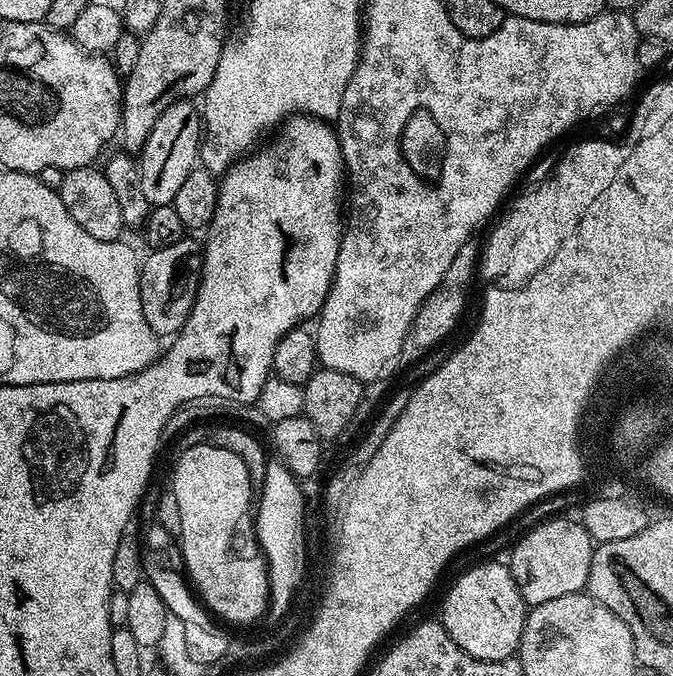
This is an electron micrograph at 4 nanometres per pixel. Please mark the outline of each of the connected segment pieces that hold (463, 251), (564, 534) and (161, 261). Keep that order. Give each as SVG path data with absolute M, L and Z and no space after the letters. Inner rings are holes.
M475 241L464 243L458 253L454 256L450 267L443 275L441 282L427 296L426 302L422 304L415 314L414 321L407 330L406 338L403 339L402 350L400 351L399 365L407 368L421 357L428 354L434 347L437 347L457 324L466 304L468 288L475 279L479 263L479 245Z
M548 520L532 528L512 548L510 567L512 577L522 594L525 605L535 606L550 602L550 598L562 598L566 594L584 592L594 541L583 523L572 520Z
M185 238L147 254L149 256L143 257L140 266L142 314L146 314L146 322L150 322L150 330L154 330L157 336L172 338L192 313L200 285L200 271L204 265L202 244L199 239Z

